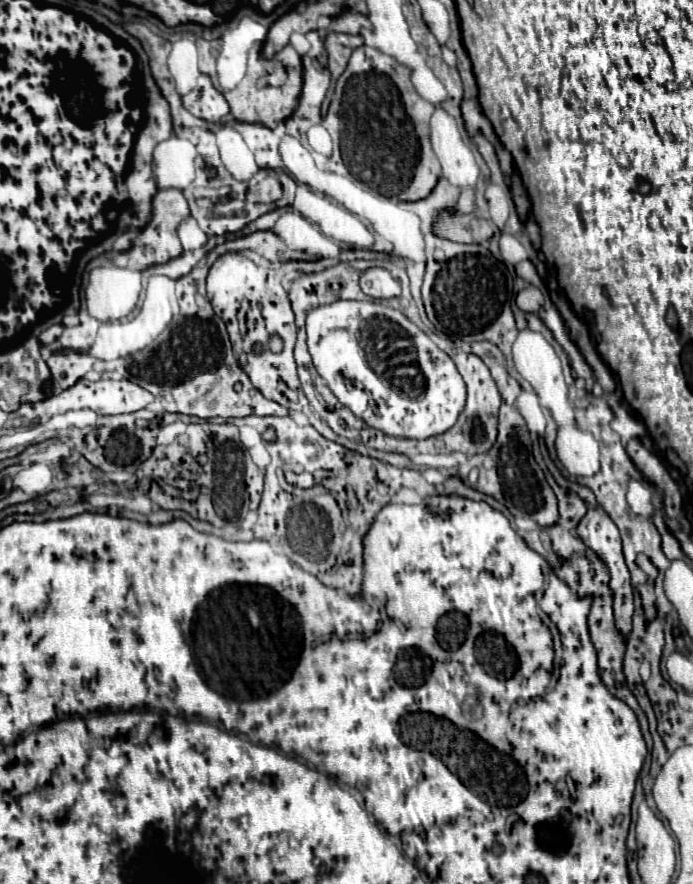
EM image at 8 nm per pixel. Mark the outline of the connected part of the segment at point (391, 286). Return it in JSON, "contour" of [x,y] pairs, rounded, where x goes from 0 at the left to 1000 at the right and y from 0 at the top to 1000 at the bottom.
{"contour":[[[535,302],[524,307],[521,316],[521,327],[527,334],[538,338],[558,338],[558,336],[573,336],[579,331],[579,322],[573,316],[564,313],[564,309],[553,302]]]}

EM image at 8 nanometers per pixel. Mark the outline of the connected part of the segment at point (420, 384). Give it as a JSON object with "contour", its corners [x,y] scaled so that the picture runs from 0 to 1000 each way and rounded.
{"contour":[[[483,340],[452,347],[443,356],[443,393],[457,422],[469,429],[481,447],[530,481],[567,494],[616,497],[642,490],[657,481],[671,460],[671,433],[651,408],[596,363],[579,352],[544,340]]]}

